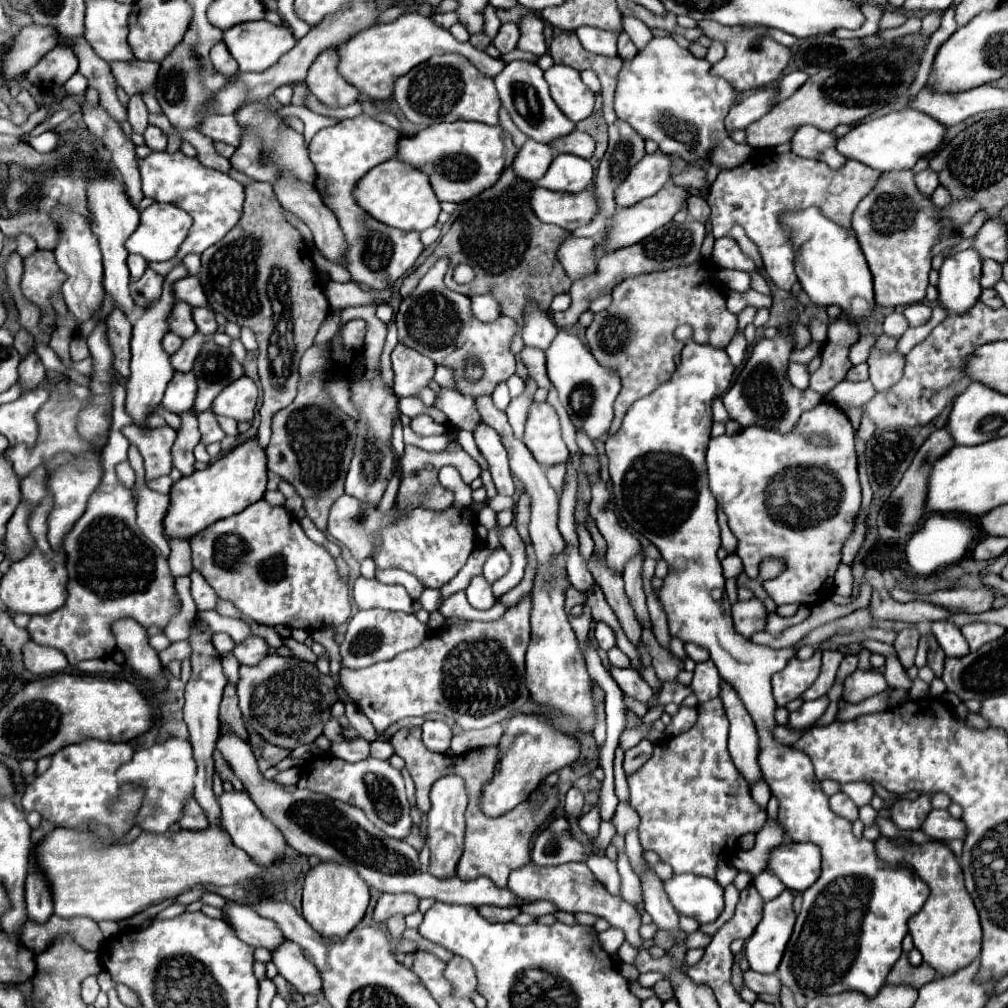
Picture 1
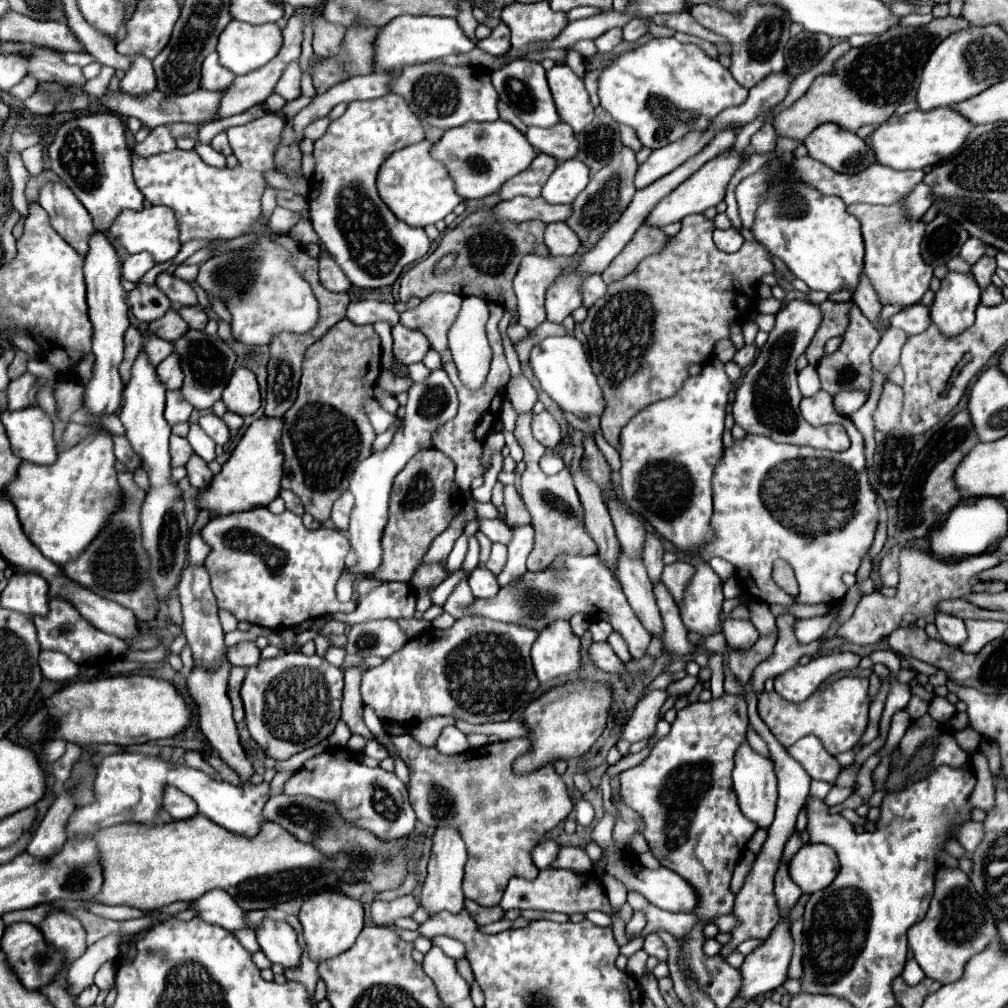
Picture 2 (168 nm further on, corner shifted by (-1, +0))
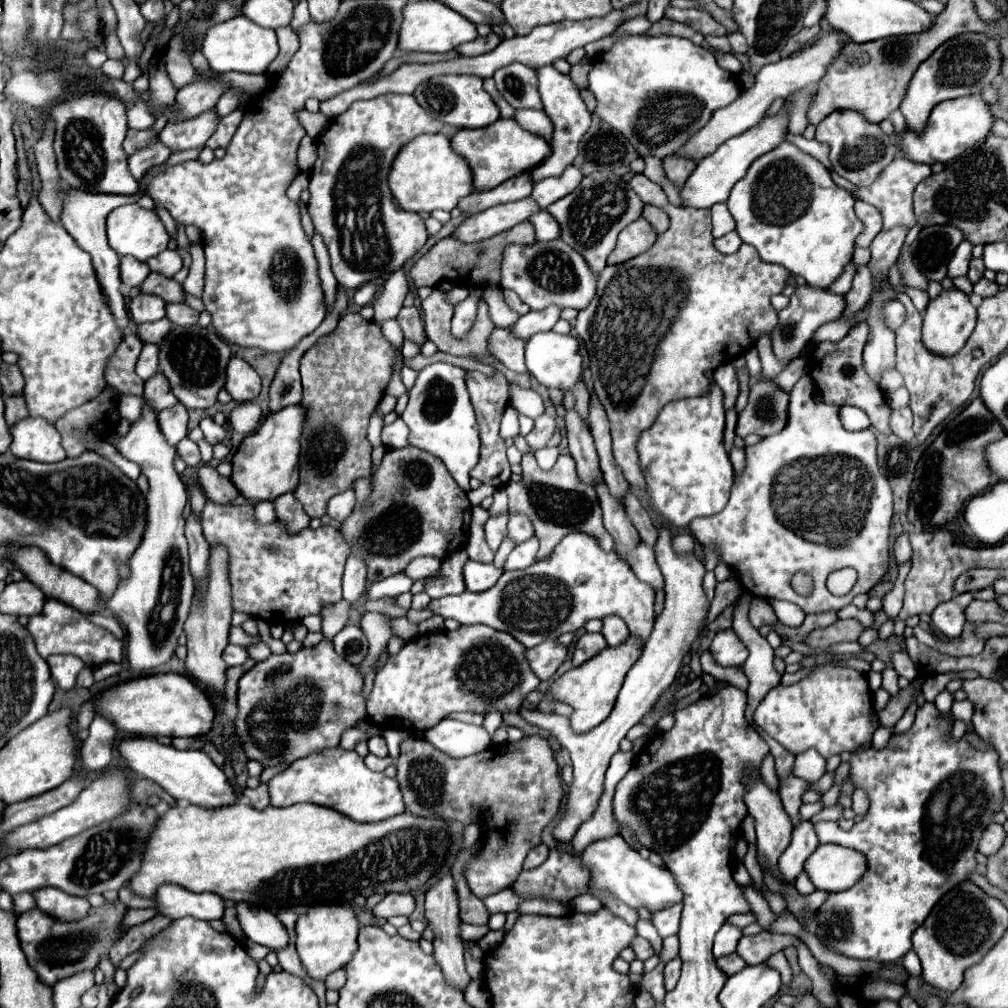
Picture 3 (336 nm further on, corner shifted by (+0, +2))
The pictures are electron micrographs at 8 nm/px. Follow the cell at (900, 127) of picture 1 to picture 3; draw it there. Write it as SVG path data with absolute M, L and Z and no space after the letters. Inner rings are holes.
M963 96L955 100L941 102L933 108L927 128L923 134L905 132L903 134L903 150L909 160L923 162L923 164L935 164L935 162L949 162L957 156L961 156L967 148L975 146L979 140L983 140L991 126L993 126L993 112L991 106L983 100L983 96Z

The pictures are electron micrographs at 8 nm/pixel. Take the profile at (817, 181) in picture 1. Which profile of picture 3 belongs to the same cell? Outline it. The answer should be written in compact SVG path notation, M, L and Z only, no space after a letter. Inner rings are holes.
M895 158L883 172L881 176L867 188L859 188L855 192L855 196L867 204L873 204L875 208L879 208L879 212L883 212L883 230L887 228L895 228L895 226L903 226L907 230L911 230L915 226L915 216L911 210L913 204L913 190L915 186L925 180L927 176L931 176L931 166L927 164L915 164L913 160L899 160Z

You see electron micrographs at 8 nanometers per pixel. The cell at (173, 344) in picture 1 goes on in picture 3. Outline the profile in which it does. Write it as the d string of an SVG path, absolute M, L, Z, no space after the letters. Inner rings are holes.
M145 344L137 362L137 374L143 380L149 380L157 370L159 370L159 360L157 360L159 348L155 344Z

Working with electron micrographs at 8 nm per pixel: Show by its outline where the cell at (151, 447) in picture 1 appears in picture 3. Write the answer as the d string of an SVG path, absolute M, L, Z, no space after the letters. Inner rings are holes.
M183 438L177 446L179 450L179 456L187 462L187 466L199 466L201 464L201 454L199 454L199 446L189 440L189 438Z

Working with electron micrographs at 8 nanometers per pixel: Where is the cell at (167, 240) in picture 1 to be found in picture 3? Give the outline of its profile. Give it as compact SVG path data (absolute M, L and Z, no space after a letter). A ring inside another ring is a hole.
M139 204L119 206L107 216L107 238L109 238L109 246L119 256L129 256L131 254L133 258L137 258L141 262L157 256L169 244L169 234L165 230L163 222L159 220L159 216L155 214L155 210L145 210Z

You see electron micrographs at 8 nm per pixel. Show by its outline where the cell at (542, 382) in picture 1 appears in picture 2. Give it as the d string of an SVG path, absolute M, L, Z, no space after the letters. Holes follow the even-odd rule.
M518 323L515 325L509 325L507 328L507 335L514 344L518 344L520 340L524 340L524 338L529 335L529 331Z

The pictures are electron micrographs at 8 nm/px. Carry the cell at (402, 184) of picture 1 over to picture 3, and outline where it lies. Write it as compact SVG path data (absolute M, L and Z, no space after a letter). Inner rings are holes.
M421 134L401 148L389 172L389 188L403 210L433 212L437 208L451 212L459 198L473 192L473 174L463 156L451 148L445 134Z

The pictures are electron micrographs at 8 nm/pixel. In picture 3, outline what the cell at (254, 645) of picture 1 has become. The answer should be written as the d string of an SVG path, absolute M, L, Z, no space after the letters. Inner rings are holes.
M229 644L225 648L225 652L223 652L223 660L225 660L227 666L241 666L247 658L249 658L249 654L247 654L247 650L243 646Z

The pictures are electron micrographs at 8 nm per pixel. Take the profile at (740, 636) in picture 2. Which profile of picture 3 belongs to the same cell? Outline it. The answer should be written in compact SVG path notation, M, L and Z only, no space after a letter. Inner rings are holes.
M733 630L717 632L709 650L719 666L741 666L747 660L747 648Z

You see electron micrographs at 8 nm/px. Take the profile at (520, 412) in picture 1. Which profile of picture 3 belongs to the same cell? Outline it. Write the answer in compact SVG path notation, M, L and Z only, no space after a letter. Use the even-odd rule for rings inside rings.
M529 450L521 460L521 466L523 466L521 484L507 484L505 492L509 496L509 512L523 512L533 522L535 536L541 542L537 558L541 560L541 558L549 556L553 552L553 548L563 540L563 536L567 536L571 532L591 534L601 542L603 550L607 550L607 552L613 550L615 540L603 526L597 494L593 488L587 488L587 484L577 484L579 480L575 476L575 460L571 458L571 454L559 456L557 464L551 470L541 470L537 466L537 460L533 454L535 452Z

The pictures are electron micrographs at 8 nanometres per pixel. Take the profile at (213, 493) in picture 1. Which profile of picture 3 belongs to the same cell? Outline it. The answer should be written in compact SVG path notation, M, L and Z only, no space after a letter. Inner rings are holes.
M301 404L271 414L253 434L249 434L233 456L231 480L245 498L275 500L285 492L293 492L299 484L299 436L303 430L305 410Z

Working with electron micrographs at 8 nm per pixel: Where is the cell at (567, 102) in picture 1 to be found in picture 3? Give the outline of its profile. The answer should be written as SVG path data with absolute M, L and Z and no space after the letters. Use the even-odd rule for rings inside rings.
M543 66L537 70L537 78L539 78L539 94L543 102L543 112L553 122L553 138L551 138L553 154L529 172L529 178L533 182L539 182L549 176L559 176L569 164L573 164L579 152L579 142L583 134L587 132L587 128L591 126L591 112L585 108L585 102L581 100L577 86L571 82L567 74L557 72L553 66Z

